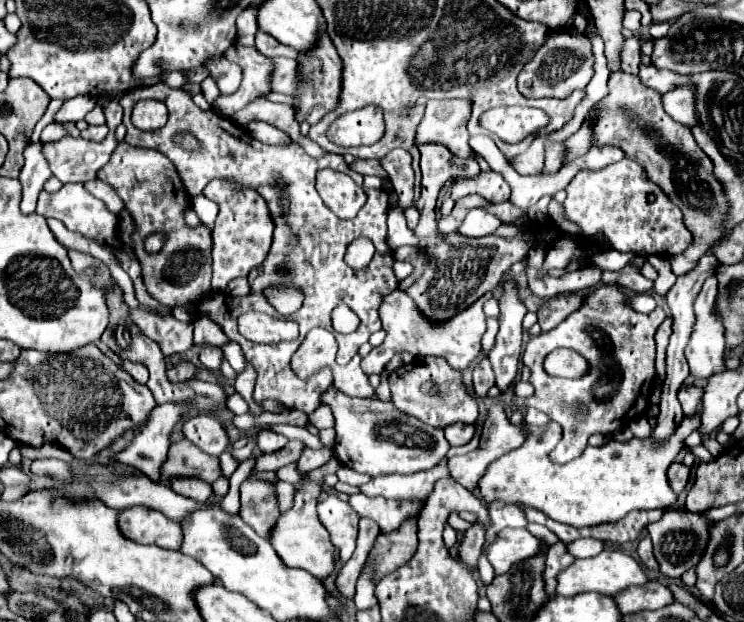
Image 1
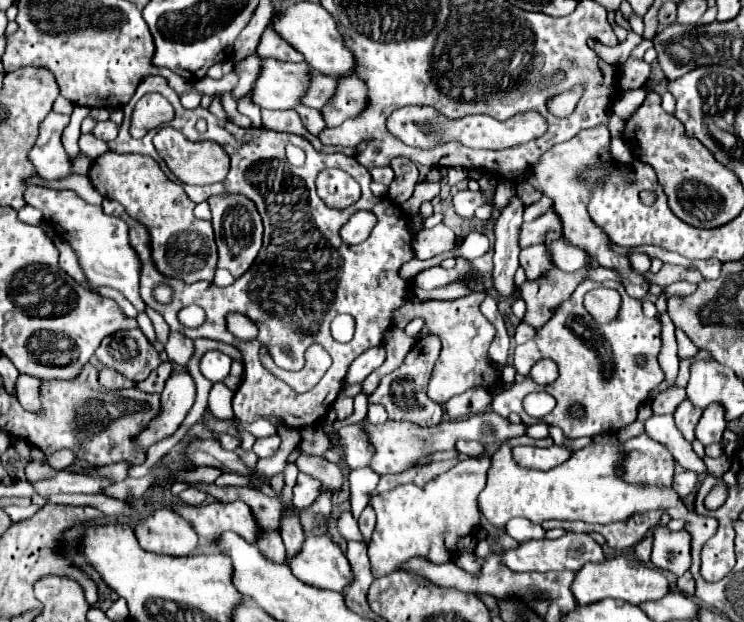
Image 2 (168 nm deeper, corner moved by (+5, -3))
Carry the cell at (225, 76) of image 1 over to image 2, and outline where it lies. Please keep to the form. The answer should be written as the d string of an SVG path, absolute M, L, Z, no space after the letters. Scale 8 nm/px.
M253 54L253 56L245 58L241 64L237 64L235 70L239 74L239 84L233 90L233 96L239 98L239 94L247 94L247 90L251 90L255 80L259 78L259 74L261 74L261 58L257 54Z

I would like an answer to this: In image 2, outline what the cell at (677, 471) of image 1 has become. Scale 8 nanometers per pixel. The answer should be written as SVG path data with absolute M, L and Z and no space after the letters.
M685 470L681 474L675 474L673 490L679 494L679 498L685 498L685 496L689 496L695 490L697 480L699 480L699 476L695 472L689 472L689 470Z

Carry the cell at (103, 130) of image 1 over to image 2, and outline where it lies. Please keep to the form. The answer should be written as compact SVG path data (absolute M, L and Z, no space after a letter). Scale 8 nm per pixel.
M111 120L99 122L99 124L95 126L95 130L93 130L93 134L95 134L97 138L105 140L105 142L115 140L115 138L117 138L117 132L119 132L119 124L115 124L115 122L111 122Z

